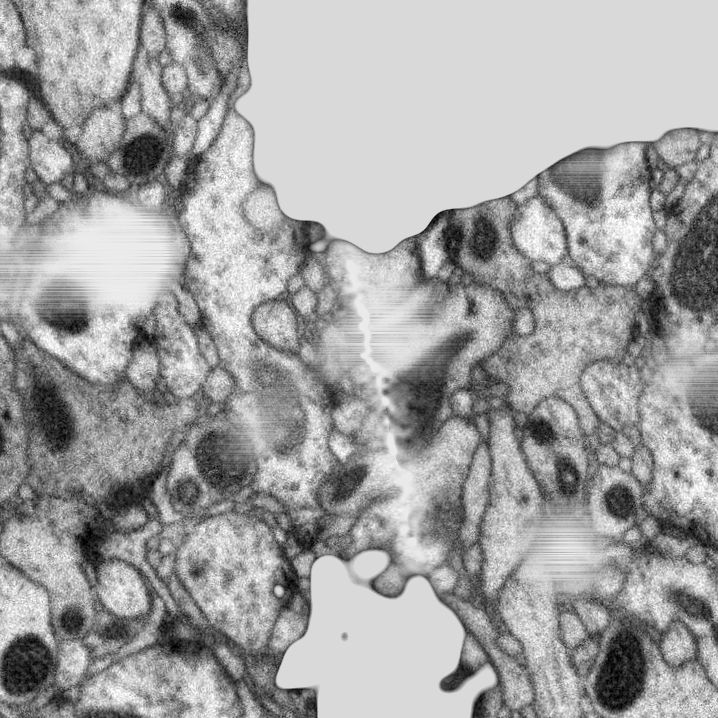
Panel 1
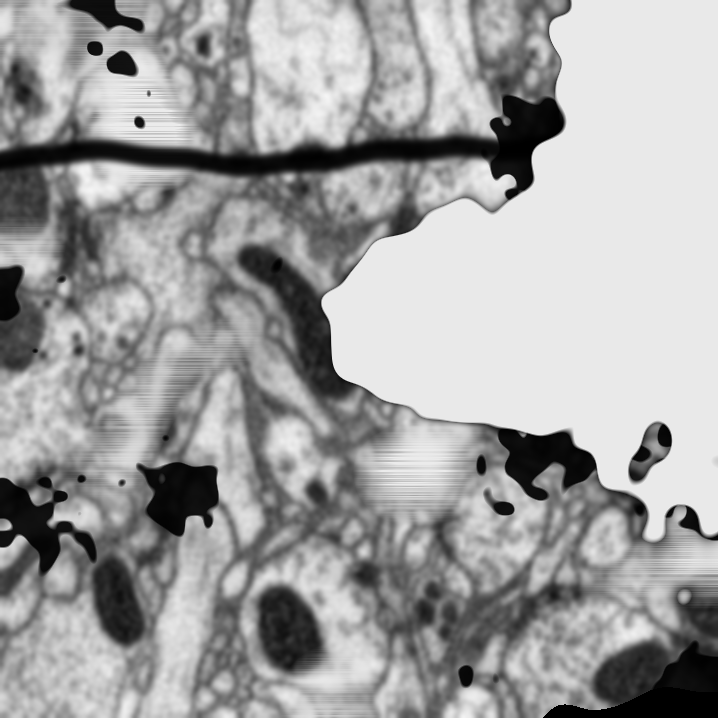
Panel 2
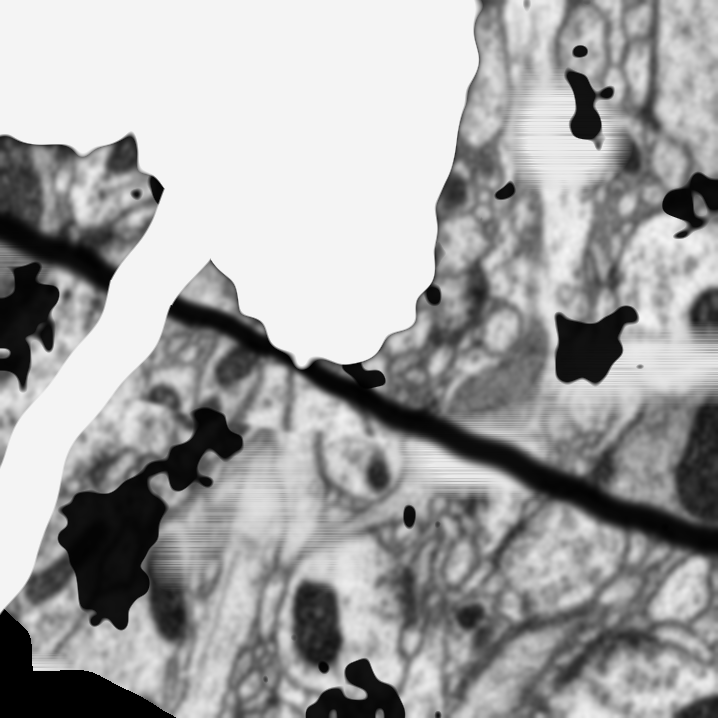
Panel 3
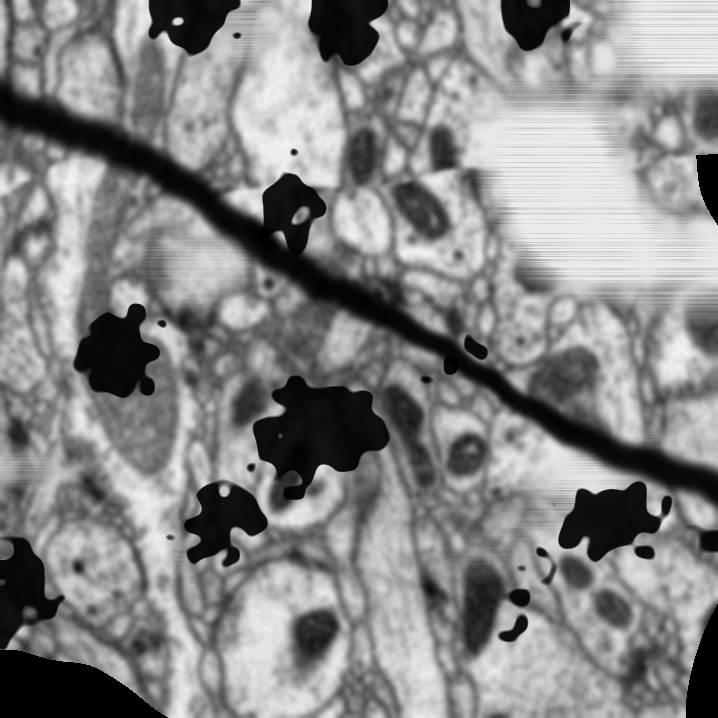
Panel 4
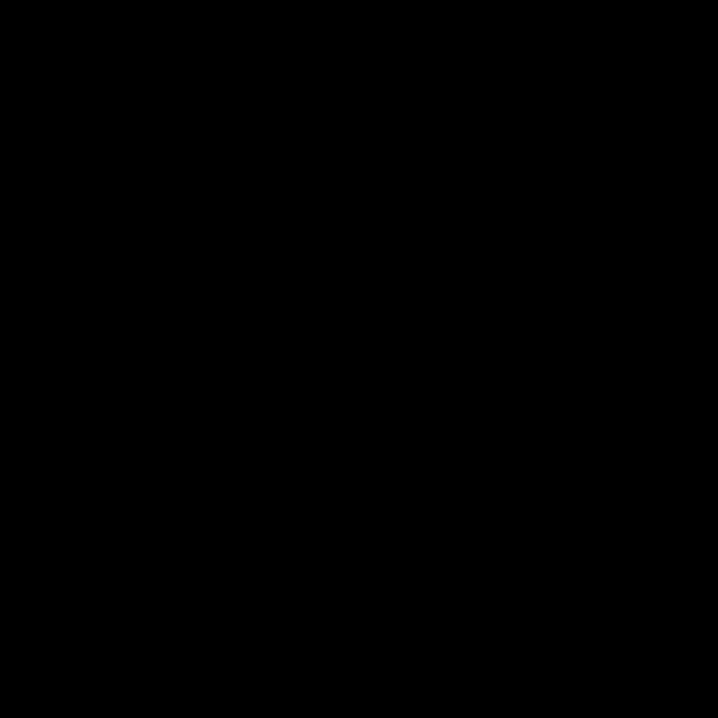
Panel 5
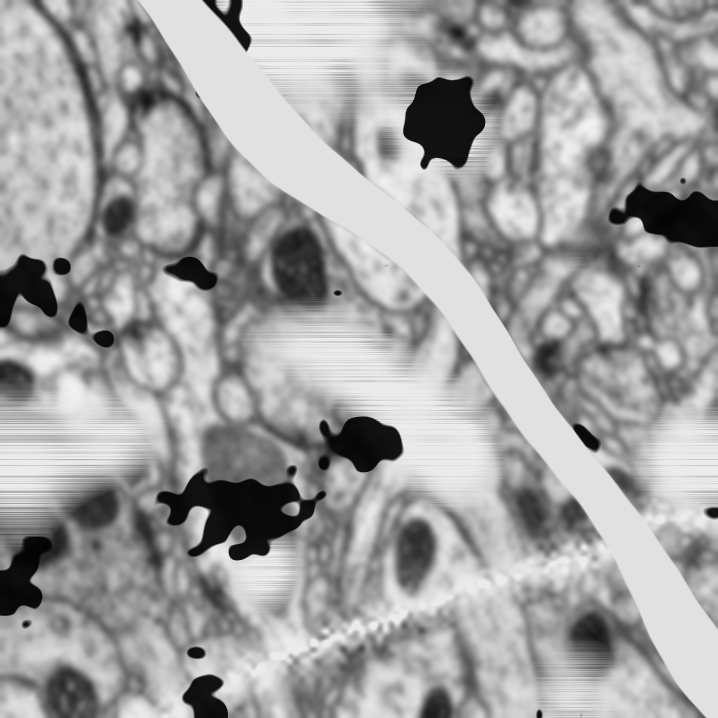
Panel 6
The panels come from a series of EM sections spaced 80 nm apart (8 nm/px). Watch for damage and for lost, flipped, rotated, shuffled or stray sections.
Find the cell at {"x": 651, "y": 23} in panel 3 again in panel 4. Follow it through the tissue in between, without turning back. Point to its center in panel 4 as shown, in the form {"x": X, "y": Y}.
{"x": 28, "y": 42}

